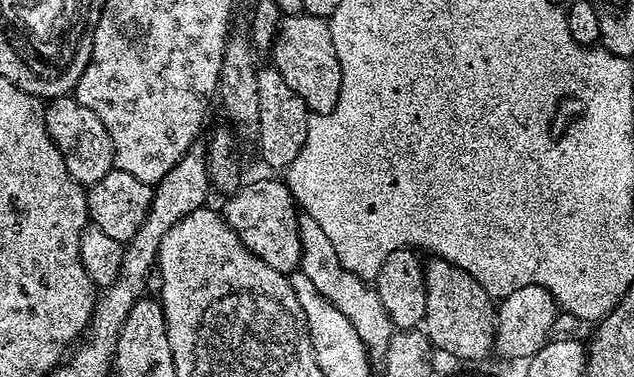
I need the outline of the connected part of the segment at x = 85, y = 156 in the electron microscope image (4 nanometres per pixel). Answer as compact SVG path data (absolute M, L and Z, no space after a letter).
M76 96L52 98L45 105L45 126L63 155L63 163L67 163L67 171L80 185L88 187L99 183L103 175L107 175L115 168L113 144L107 127L103 127L99 115L83 107L83 103L79 103Z

